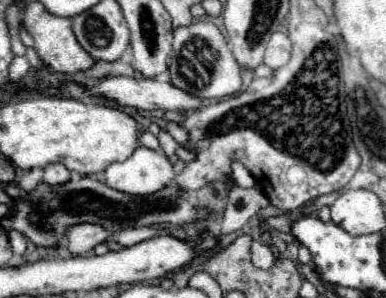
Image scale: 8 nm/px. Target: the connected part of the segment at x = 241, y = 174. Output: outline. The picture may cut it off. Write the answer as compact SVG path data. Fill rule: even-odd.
M237 161L233 163L233 179L235 179L235 183L237 183L239 187L245 187L245 189L257 185L255 179L253 179L253 175L251 175L243 165L237 165Z

